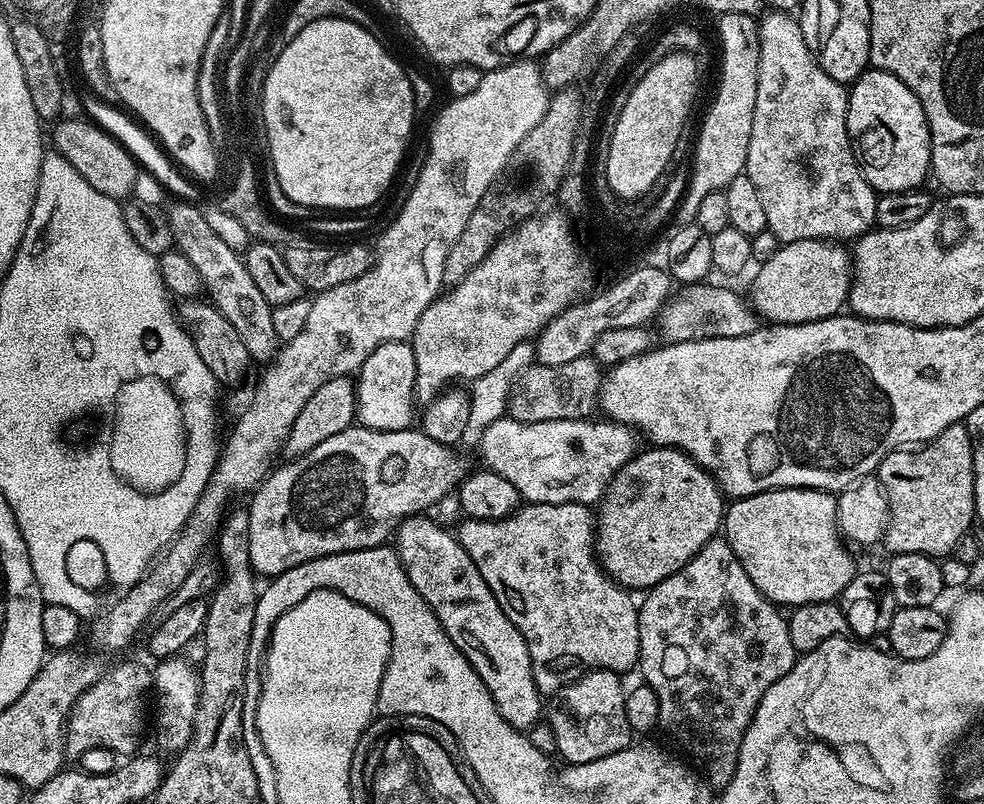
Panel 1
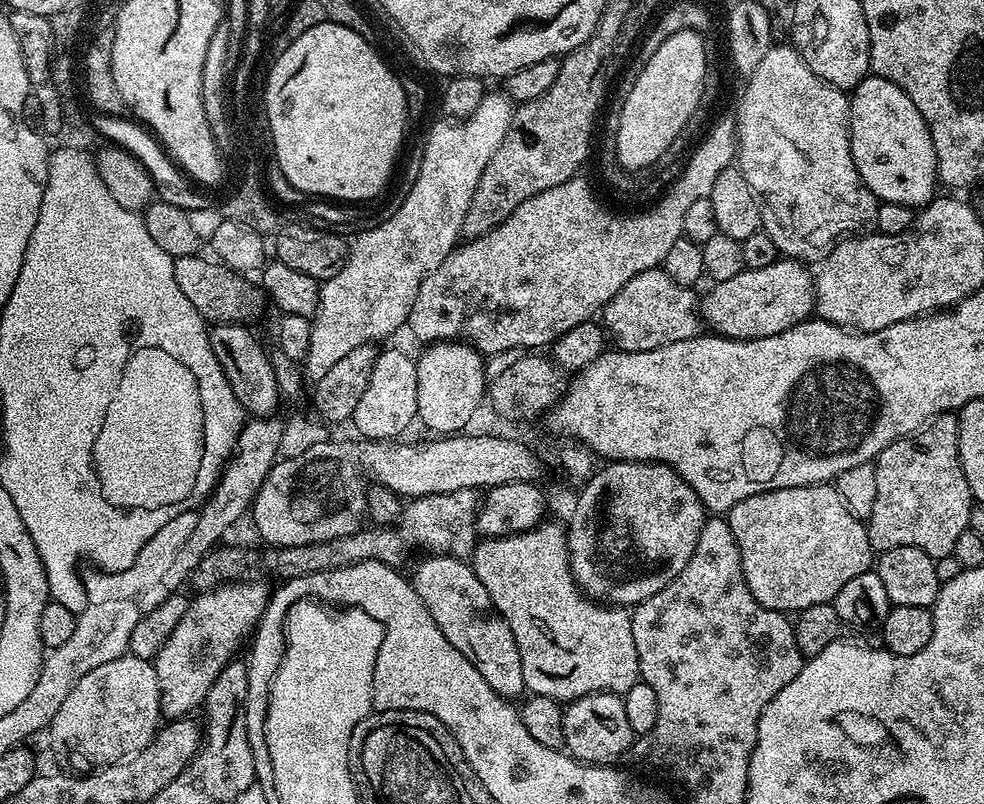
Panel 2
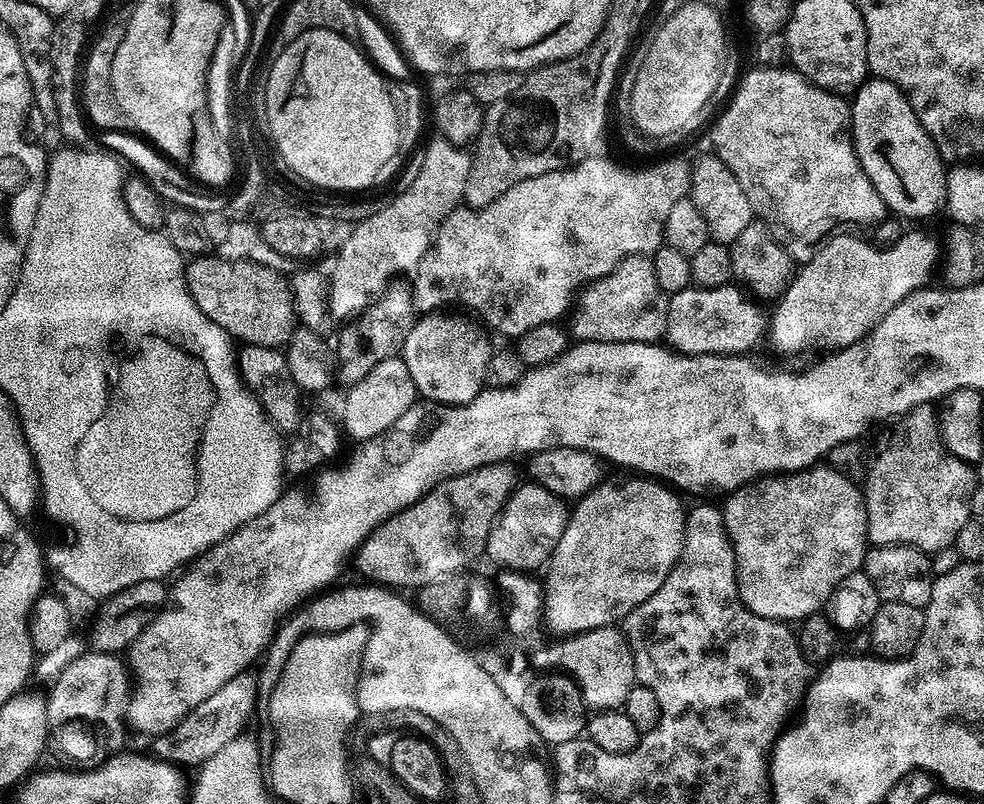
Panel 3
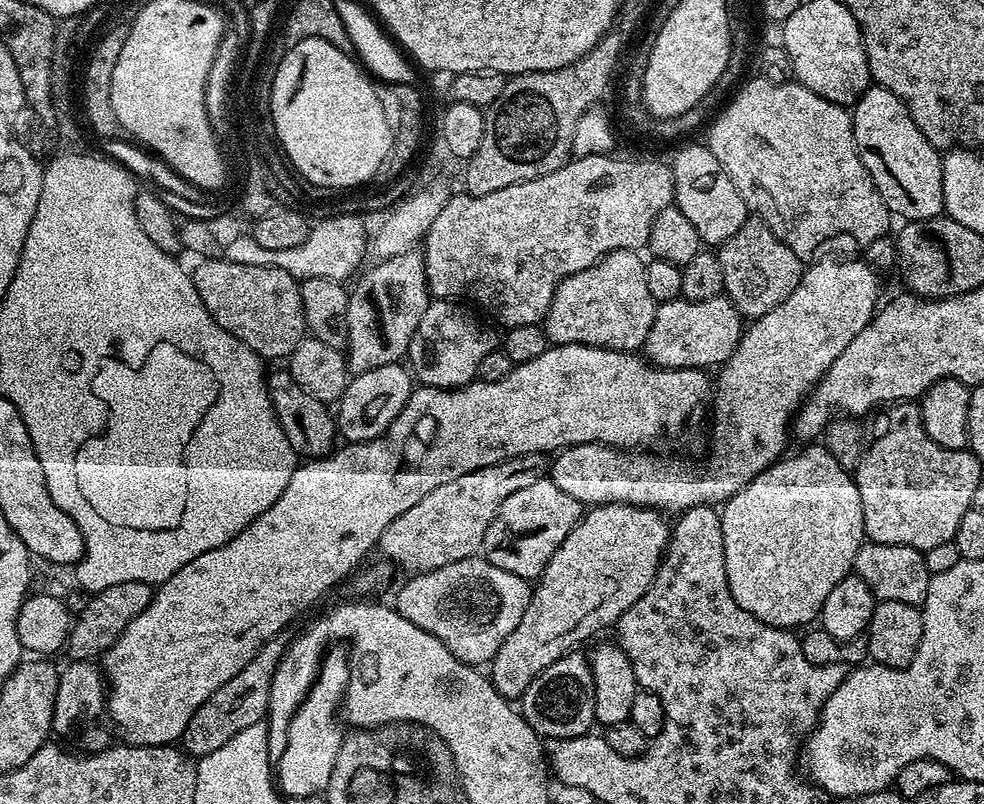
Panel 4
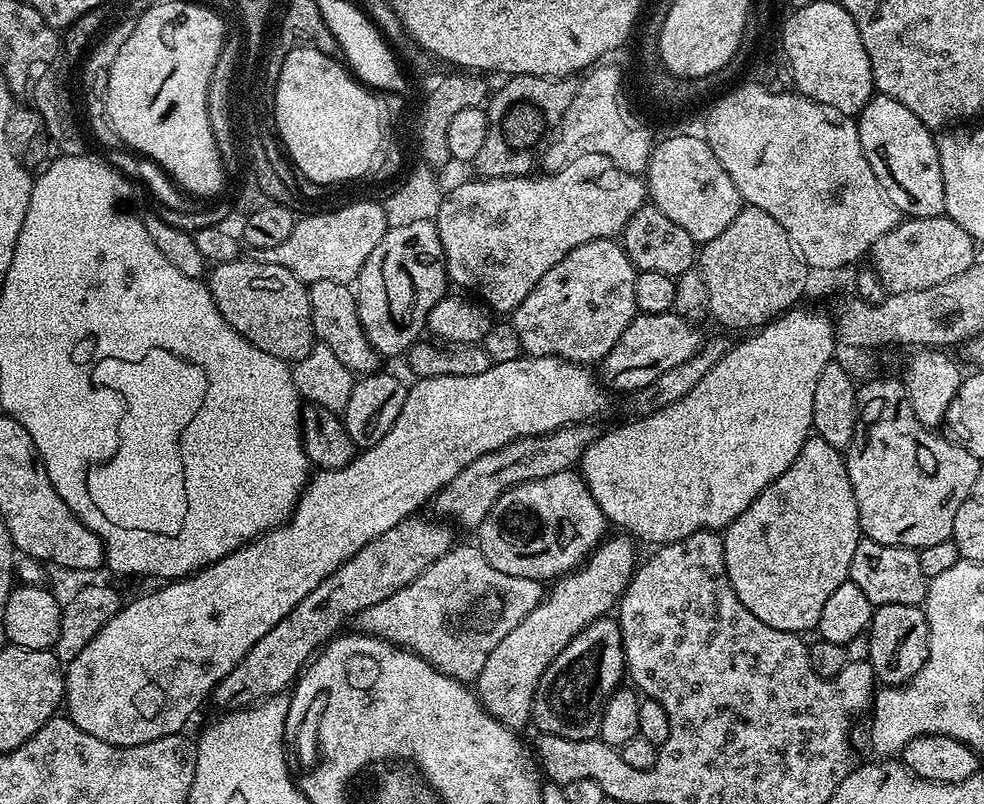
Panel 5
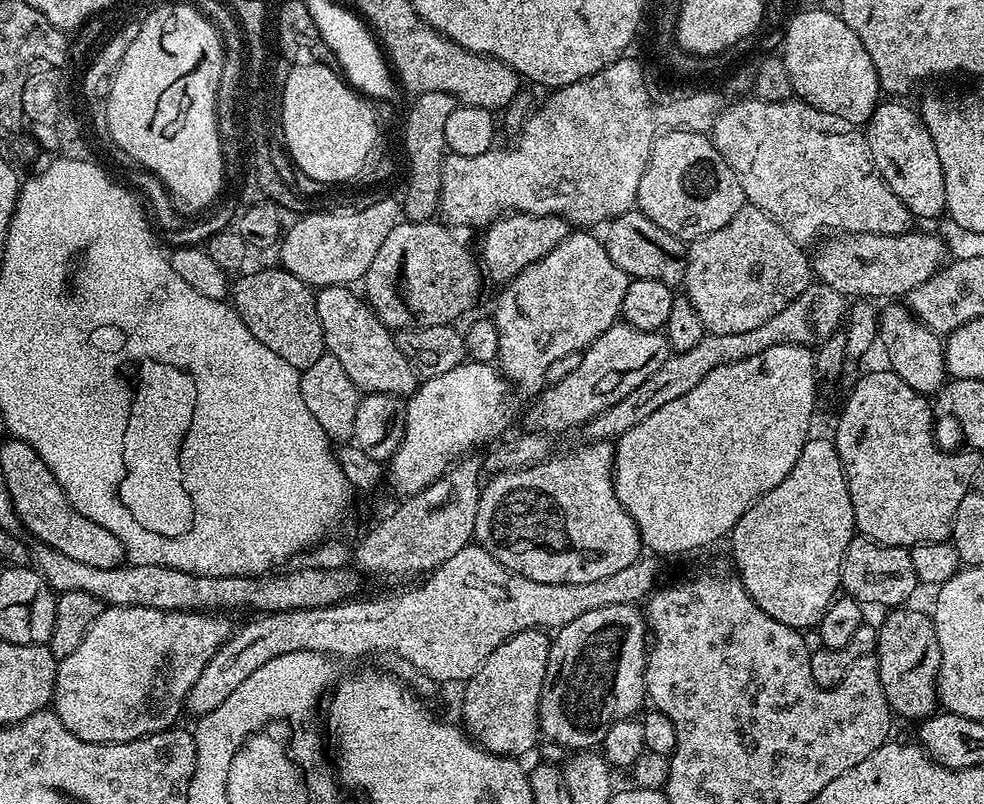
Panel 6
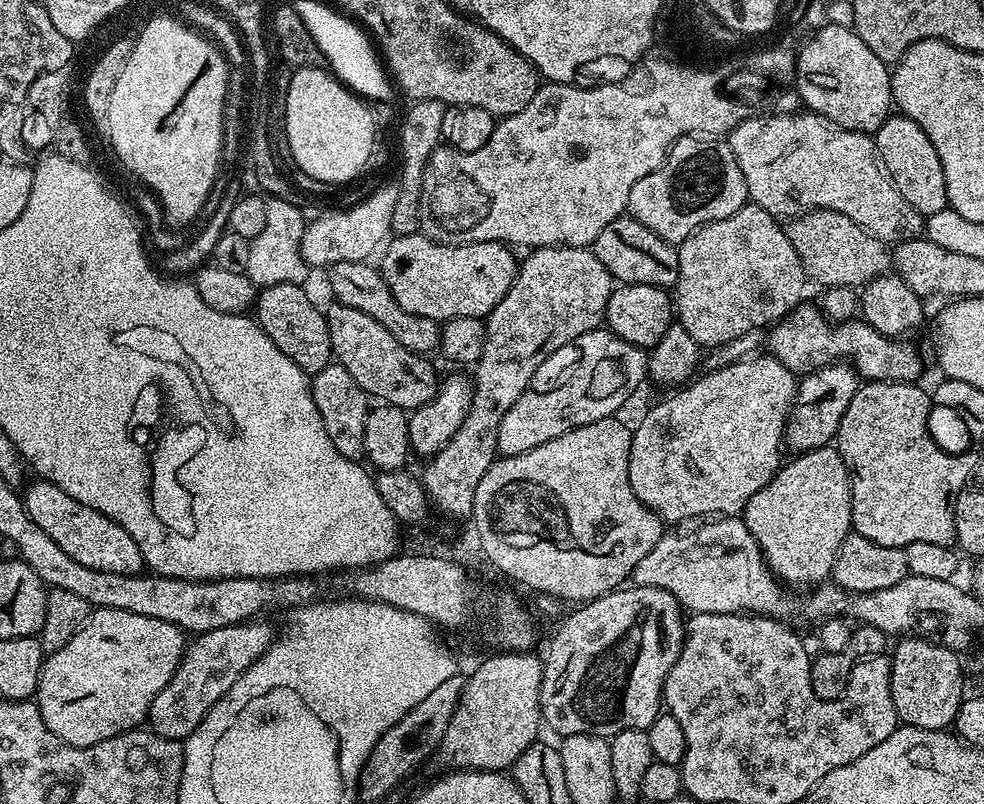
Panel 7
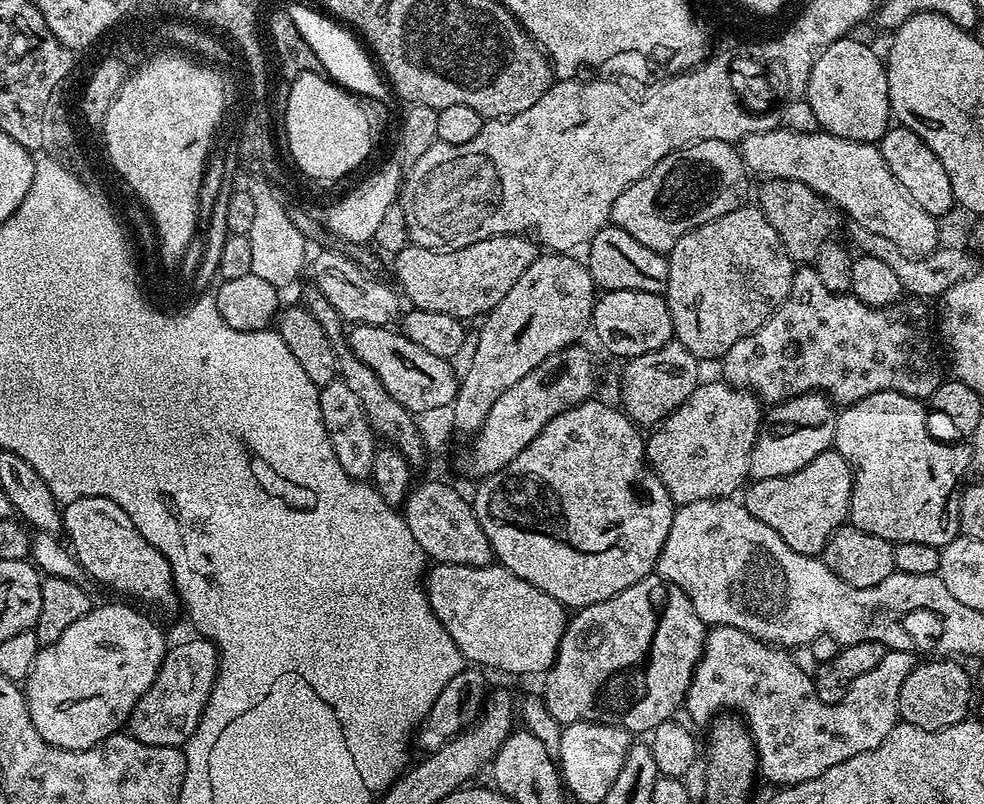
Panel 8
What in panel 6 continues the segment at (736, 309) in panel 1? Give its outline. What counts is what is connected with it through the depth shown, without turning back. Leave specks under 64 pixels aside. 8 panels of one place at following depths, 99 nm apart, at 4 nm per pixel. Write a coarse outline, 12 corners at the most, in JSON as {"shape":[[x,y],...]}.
{"shape":[[588,230],[507,281],[498,367],[544,371],[621,319],[630,277]]}

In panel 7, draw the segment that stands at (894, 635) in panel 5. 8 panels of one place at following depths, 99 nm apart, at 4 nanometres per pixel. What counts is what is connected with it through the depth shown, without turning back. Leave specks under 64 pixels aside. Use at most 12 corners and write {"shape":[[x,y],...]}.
{"shape":[[911,636],[890,652],[901,725],[951,729],[966,698],[959,655]]}

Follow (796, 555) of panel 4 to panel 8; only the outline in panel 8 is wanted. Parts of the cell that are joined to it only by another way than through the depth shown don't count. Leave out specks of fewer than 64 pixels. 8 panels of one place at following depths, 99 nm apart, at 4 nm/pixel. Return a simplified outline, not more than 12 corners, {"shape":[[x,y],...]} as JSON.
{"shape":[[829,450],[742,503],[798,554],[849,519],[852,465]]}

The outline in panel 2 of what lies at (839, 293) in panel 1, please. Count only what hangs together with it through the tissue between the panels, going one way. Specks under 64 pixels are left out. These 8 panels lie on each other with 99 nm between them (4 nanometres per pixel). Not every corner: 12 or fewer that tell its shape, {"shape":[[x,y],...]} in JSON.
{"shape":[[791,258],[717,280],[698,307],[717,336],[782,334],[814,312]]}

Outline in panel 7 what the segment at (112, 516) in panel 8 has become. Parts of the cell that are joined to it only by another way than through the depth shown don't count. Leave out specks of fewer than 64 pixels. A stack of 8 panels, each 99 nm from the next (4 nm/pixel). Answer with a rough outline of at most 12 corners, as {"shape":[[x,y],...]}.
{"shape":[[33,479],[30,518],[82,566],[143,573],[138,542],[106,514]]}

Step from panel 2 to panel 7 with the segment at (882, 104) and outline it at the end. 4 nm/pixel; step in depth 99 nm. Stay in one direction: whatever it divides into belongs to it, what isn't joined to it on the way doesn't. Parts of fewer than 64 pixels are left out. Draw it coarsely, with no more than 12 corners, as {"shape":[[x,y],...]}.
{"shape":[[903,114],[874,133],[898,194],[927,218],[948,207],[926,130]]}

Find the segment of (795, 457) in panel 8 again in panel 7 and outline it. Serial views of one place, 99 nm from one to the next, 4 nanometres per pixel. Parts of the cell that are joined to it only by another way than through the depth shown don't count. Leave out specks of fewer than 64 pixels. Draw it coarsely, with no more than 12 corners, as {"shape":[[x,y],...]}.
{"shape":[[845,361],[807,373],[784,425],[793,453],[827,448],[862,380]]}

